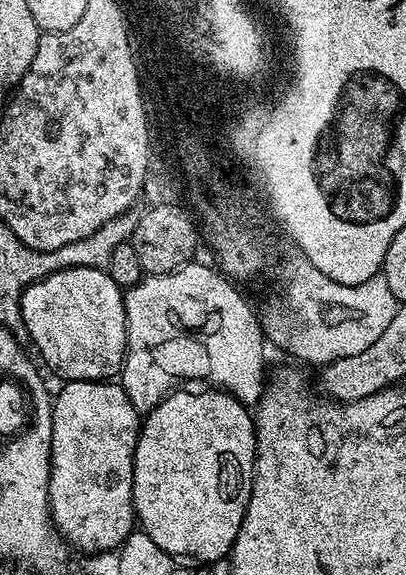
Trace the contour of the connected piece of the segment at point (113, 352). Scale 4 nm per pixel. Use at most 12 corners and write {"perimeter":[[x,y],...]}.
{"perimeter":[[52,271],[19,302],[60,380],[111,381],[127,357],[124,288]]}

